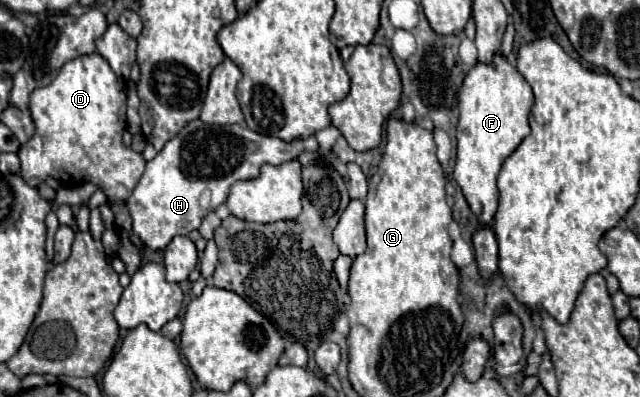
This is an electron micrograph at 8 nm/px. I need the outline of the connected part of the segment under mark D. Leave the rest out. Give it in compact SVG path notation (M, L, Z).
M95 52L95 54L79 56L67 62L49 86L37 88L31 94L29 110L33 114L35 134L29 142L21 144L17 152L21 160L21 178L29 186L37 188L47 178L57 178L69 186L75 186L87 180L101 186L109 202L115 202L115 204L127 202L127 198L131 196L131 190L135 188L135 184L139 182L145 170L146 162L141 153L133 152L121 142L125 132L125 84L117 78L117 74L111 70L111 66L103 56Z

